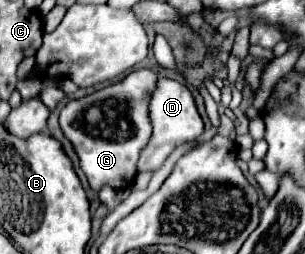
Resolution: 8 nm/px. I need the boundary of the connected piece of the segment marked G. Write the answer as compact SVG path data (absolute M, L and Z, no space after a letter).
M149 68L131 72L121 82L101 88L79 100L71 100L59 116L65 138L73 144L81 170L87 176L89 186L99 192L103 186L125 190L131 186L137 174L137 160L141 150L149 144L151 122L147 118L147 106L151 90L155 88L157 74Z

